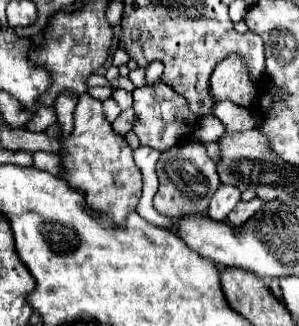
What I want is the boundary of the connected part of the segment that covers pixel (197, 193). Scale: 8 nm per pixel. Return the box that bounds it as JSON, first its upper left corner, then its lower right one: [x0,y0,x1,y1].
[155,142,221,218]

